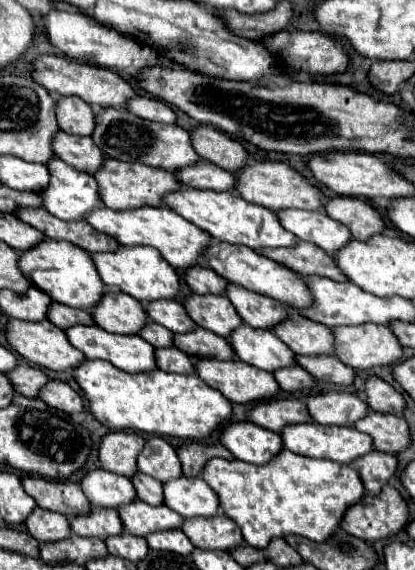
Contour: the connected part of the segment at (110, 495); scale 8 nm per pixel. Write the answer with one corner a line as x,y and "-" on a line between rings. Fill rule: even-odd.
93,469
83,475
79,487
89,497
89,503
95,507
121,507
135,501
133,483
105,469

